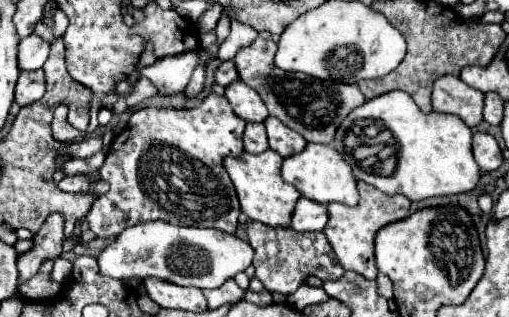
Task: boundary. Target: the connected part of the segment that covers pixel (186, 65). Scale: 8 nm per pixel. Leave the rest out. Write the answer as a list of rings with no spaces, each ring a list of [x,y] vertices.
[[[205,50],[187,52],[181,56],[163,56],[151,66],[145,66],[141,70],[141,76],[151,80],[159,96],[175,96],[185,90],[195,66],[206,64],[208,61],[209,56]]]

